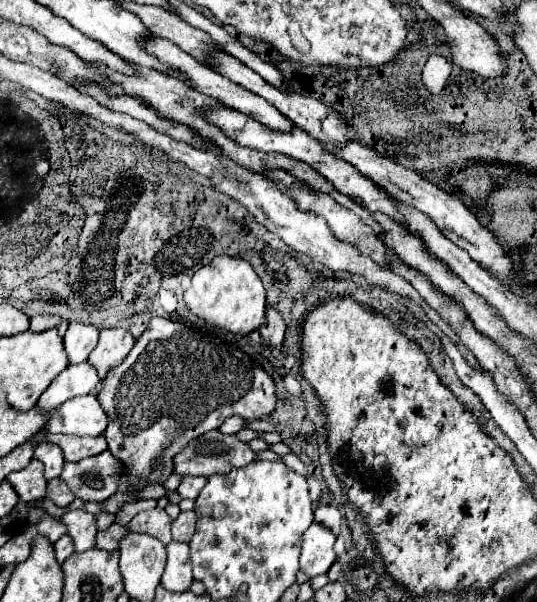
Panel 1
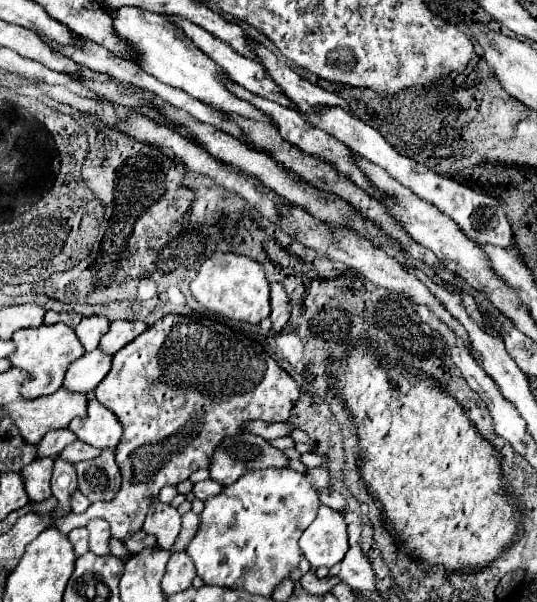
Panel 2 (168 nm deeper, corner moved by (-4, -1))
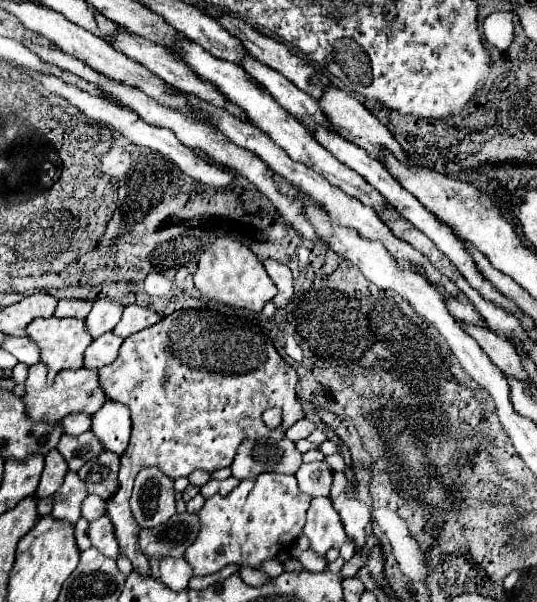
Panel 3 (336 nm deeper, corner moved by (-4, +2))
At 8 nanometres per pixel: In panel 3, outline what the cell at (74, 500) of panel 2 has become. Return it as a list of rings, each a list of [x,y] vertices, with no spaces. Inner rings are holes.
[[[88,495],[88,499],[84,499],[84,507],[82,507],[82,517],[88,521],[94,521],[98,517],[102,517],[106,513],[106,501],[96,497],[96,495]]]

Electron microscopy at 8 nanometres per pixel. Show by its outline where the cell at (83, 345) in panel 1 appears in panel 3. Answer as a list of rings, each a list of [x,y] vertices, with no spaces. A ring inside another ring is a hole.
[[[104,297],[96,299],[90,315],[86,317],[88,333],[96,339],[98,335],[102,335],[106,331],[112,331],[120,321],[122,311],[124,311],[124,305],[114,301],[114,299],[104,299]]]

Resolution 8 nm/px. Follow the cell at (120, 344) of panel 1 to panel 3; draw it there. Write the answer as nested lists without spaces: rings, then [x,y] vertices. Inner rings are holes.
[[[128,305],[128,307],[124,309],[124,313],[122,313],[120,323],[114,327],[114,333],[126,339],[126,337],[130,337],[132,333],[138,333],[138,331],[142,331],[142,329],[158,323],[160,319],[162,319],[162,317],[160,317],[156,311],[148,309],[148,307]]]

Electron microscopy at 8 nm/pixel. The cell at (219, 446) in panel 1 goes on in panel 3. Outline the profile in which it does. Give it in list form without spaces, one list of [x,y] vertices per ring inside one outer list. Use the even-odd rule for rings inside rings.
[[[260,439],[244,441],[238,447],[232,463],[232,475],[236,479],[256,479],[260,473],[290,473],[294,475],[302,465],[302,453],[290,439]]]

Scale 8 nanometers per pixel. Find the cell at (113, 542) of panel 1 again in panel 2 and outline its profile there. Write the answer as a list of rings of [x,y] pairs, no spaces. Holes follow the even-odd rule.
[[[140,530],[140,532],[132,534],[130,538],[126,538],[126,540],[124,540],[124,546],[128,548],[128,552],[130,552],[130,554],[136,554],[136,550],[156,546],[156,538],[152,538],[150,534],[144,534],[144,532]]]

